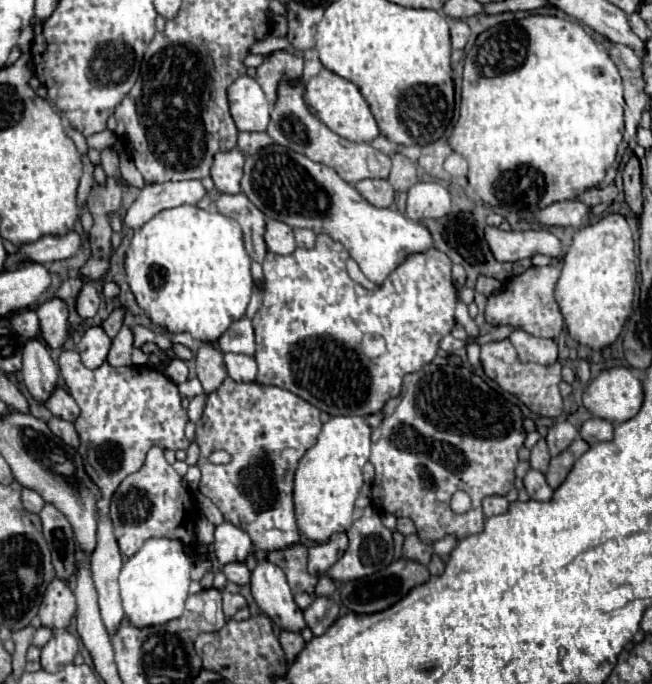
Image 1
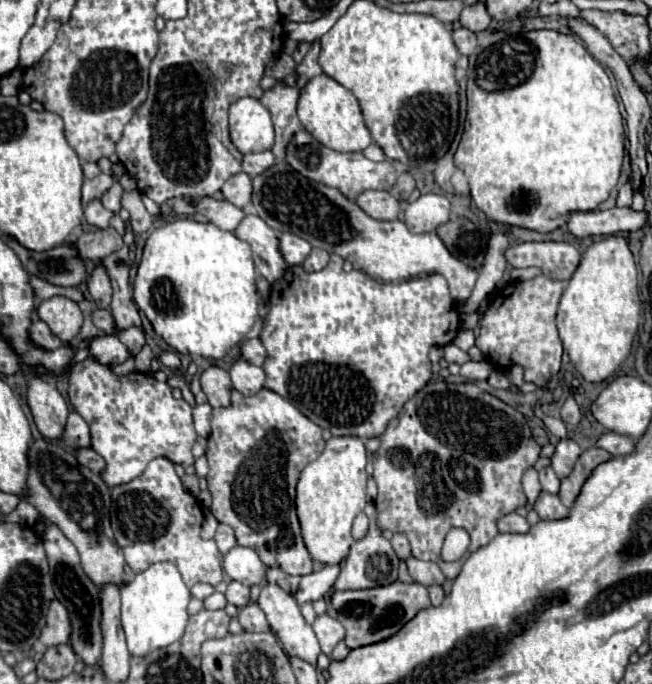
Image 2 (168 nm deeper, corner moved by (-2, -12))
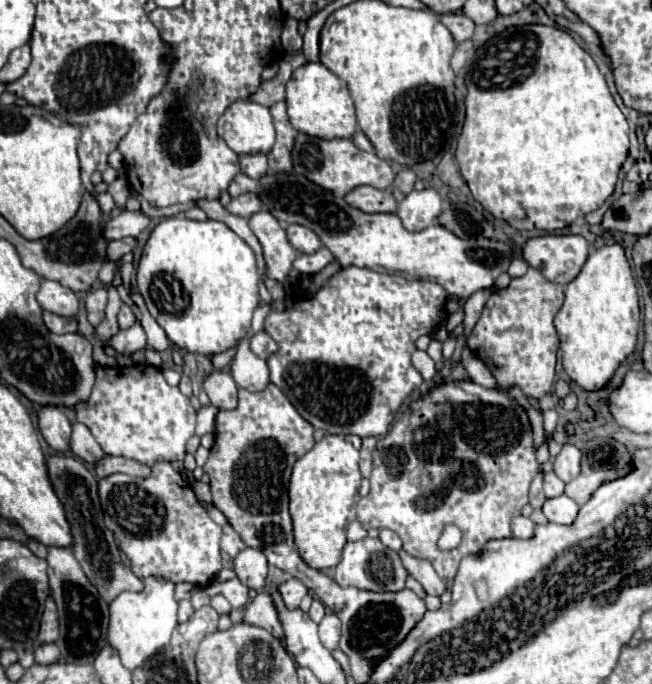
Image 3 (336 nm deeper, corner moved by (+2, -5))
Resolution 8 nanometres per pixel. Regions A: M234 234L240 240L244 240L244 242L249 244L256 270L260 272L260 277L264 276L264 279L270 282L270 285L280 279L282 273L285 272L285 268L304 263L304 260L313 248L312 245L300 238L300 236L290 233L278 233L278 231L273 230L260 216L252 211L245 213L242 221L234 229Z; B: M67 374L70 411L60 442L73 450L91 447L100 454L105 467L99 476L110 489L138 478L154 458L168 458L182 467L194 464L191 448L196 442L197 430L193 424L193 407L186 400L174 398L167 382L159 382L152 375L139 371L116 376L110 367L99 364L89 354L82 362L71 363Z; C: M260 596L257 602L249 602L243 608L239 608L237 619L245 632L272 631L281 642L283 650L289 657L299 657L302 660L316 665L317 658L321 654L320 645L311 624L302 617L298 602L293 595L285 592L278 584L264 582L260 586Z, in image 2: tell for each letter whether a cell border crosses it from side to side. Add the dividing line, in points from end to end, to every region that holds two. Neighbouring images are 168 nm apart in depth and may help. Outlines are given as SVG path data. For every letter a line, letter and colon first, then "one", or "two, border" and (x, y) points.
A: two, border (279, 233), (278, 249), (287, 266)
B: two, border (70, 408), (88, 426), (91, 446)
C: two, border (257, 602), (265, 616), (271, 630)

